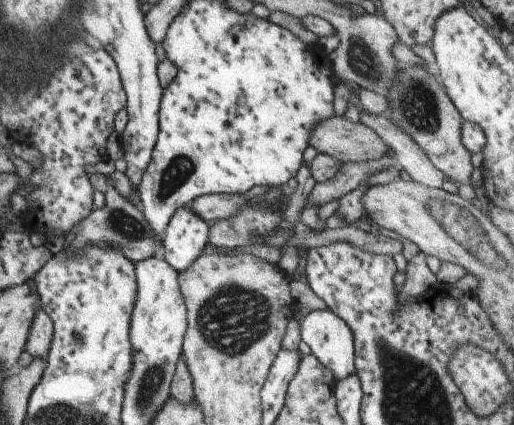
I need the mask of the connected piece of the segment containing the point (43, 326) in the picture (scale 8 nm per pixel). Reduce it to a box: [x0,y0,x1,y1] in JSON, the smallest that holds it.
[25,307,54,361]

